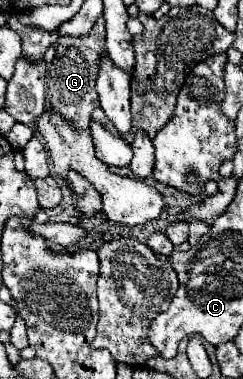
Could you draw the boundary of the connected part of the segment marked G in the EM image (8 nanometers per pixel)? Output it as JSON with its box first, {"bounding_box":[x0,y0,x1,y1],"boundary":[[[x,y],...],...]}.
{"bounding_box":[47,17,105,127],"boundary":[[[99,17],[91,29],[91,33],[83,37],[59,37],[55,43],[55,59],[51,61],[47,69],[47,91],[49,91],[49,103],[55,111],[61,115],[67,115],[75,127],[89,127],[93,109],[99,107],[99,97],[95,91],[95,79],[97,79],[97,67],[101,53],[105,51],[105,19]]]}

